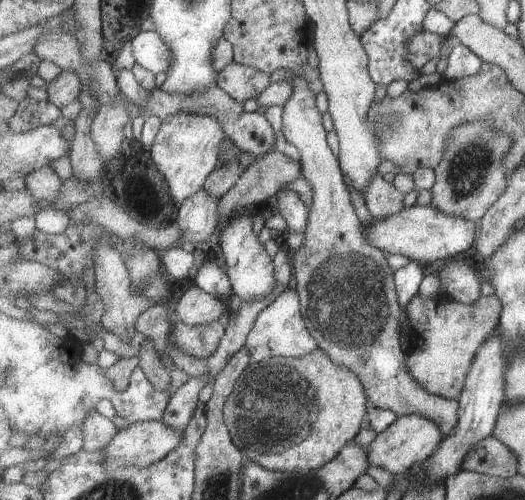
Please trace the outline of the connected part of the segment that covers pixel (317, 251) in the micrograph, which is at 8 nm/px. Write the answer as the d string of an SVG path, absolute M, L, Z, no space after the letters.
M294 78L290 81L295 85L295 90L294 95L284 105L284 133L287 137L287 140L300 150L300 162L303 167L303 175L306 179L309 179L314 192L314 201L309 215L309 227L306 228L305 231L305 242L304 245L302 245L302 247L295 252L292 259L292 267L294 273L293 276L295 277L296 281L295 289L301 296L301 309L305 316L306 325L309 327L312 335L314 335L314 337L317 339L319 347L325 350L329 357L334 360L334 363L337 363L338 366L346 366L361 379L361 382L365 386L366 393L372 406L376 408L392 410L394 411L394 413L397 413L399 417L412 414L420 414L421 416L426 416L428 419L434 420L438 425L440 425L442 435L444 439L446 439L459 424L459 401L431 394L426 388L424 388L417 380L413 378L412 371L408 369L406 363L408 355L407 352L405 352L404 354L404 351L402 351L402 345L400 345L400 315L402 315L402 311L400 311L401 305L400 300L398 299L397 284L395 283L396 271L389 264L387 253L380 248L374 247L373 244L369 242L368 236L365 234L365 231L367 229L364 225L362 225L362 221L360 221L360 217L358 217L358 213L356 213L356 209L354 209L354 203L352 203L352 199L350 199L350 191L348 191L348 185L346 185L346 181L344 181L345 172L341 168L340 159L339 157L336 157L334 153L332 153L332 149L330 149L330 145L328 145L328 130L326 131L326 127L322 125L322 113L320 113L318 105L316 105L316 93L313 93L312 89L308 87L308 84L310 83L306 80Z

